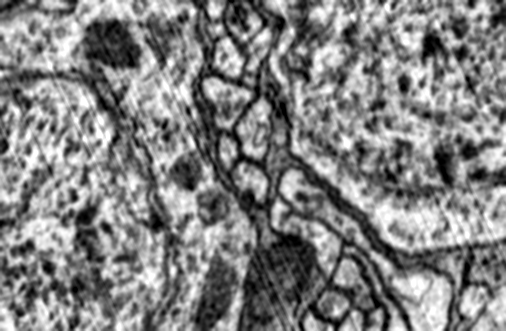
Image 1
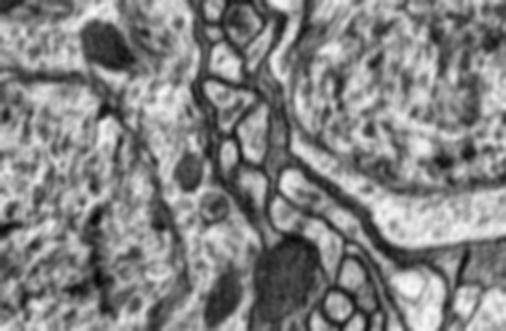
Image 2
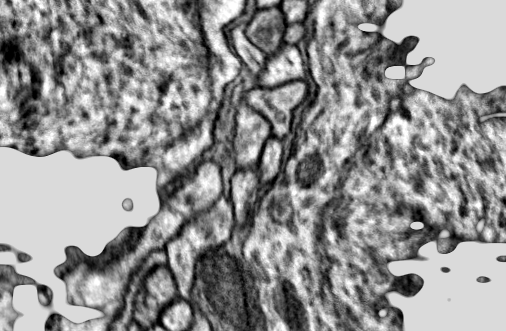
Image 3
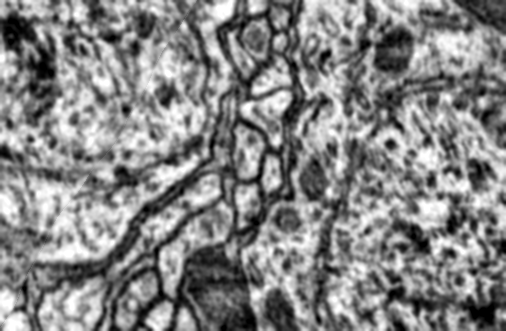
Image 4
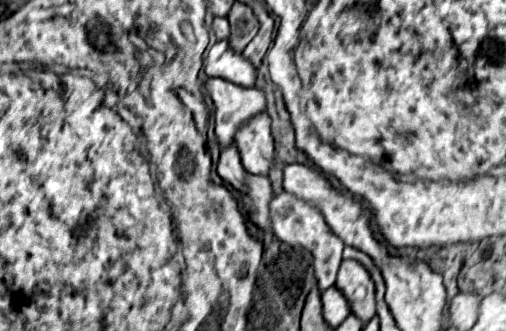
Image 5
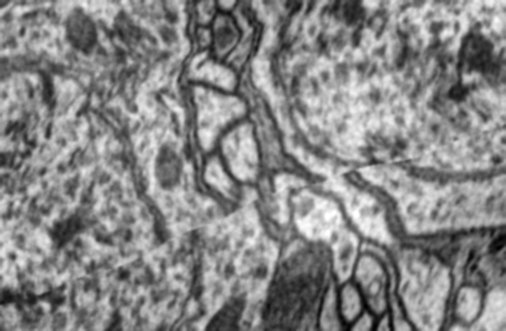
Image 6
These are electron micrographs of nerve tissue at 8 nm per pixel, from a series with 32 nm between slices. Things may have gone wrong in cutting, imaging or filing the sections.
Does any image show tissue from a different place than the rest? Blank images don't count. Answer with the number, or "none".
none

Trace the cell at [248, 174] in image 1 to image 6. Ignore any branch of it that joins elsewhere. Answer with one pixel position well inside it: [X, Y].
[277, 199]

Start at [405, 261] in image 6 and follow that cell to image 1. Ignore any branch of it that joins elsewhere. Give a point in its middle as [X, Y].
[429, 320]

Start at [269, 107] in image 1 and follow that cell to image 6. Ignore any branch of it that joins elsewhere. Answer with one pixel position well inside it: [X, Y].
[239, 152]

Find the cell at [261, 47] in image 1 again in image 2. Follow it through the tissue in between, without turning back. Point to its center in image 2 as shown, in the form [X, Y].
[256, 52]

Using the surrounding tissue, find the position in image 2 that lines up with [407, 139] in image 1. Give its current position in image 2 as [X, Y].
[406, 143]

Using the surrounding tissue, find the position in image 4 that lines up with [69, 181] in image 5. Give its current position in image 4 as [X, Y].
[428, 198]

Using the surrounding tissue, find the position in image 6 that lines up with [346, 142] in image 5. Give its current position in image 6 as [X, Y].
[334, 151]

